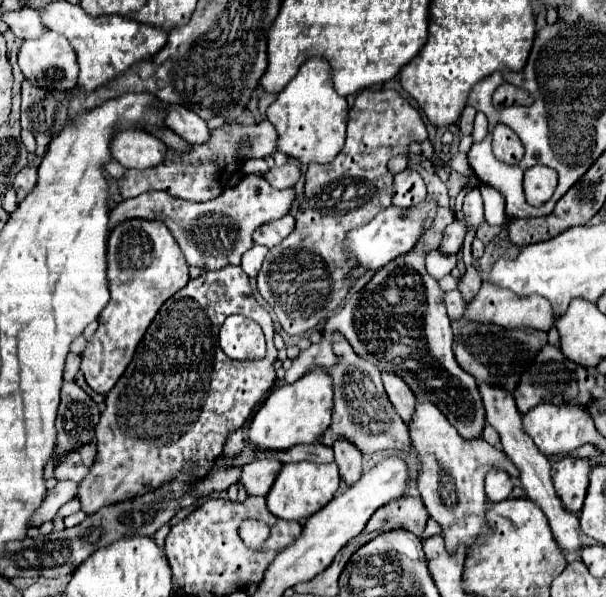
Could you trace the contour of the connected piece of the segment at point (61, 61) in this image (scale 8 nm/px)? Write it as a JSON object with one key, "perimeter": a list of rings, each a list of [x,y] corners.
{"perimeter":[[[44,31],[38,39],[22,41],[22,45],[18,49],[18,65],[24,73],[24,77],[42,89],[70,91],[76,87],[76,79],[78,79],[76,53],[70,47],[68,39],[54,33],[54,31]]]}

